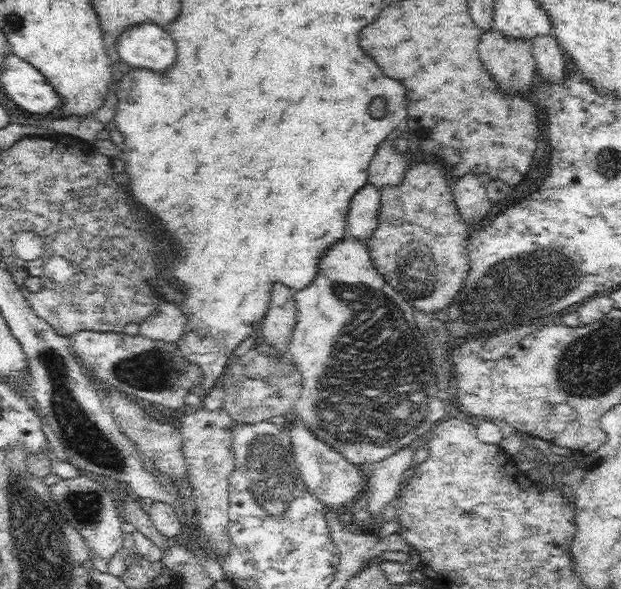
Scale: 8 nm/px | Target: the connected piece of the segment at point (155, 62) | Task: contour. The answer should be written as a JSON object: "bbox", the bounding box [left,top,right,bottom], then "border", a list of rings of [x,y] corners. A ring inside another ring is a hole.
{"bbox":[116,23,176,73],"border":[[[154,23],[131,25],[119,35],[116,44],[122,61],[131,68],[148,67],[162,73],[176,59],[174,39],[164,27]]]}

